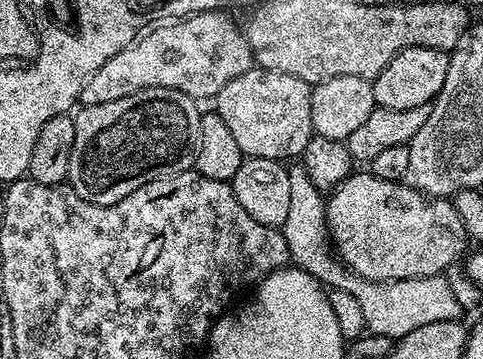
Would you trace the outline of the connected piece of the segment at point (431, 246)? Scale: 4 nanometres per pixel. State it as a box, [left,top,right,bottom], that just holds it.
[325,171,467,282]

